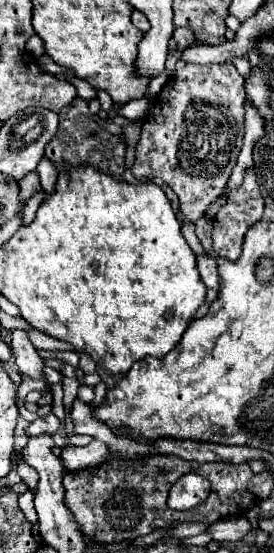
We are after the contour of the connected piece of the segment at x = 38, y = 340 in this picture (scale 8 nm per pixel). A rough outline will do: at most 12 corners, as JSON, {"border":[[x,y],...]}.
{"border":[[30,328],[34,347],[48,351],[74,351],[67,342]]}

